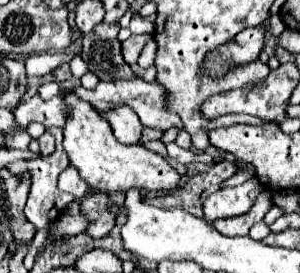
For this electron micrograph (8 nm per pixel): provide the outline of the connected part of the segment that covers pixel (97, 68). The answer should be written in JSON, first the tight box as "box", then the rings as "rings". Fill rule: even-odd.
{"box":[81,23,131,79],"rings":[[[97,23],[91,33],[83,33],[83,51],[81,57],[89,65],[99,79],[119,79],[121,75],[129,75],[131,67],[125,63],[121,55],[121,43],[117,39],[121,25],[119,23]]]}

